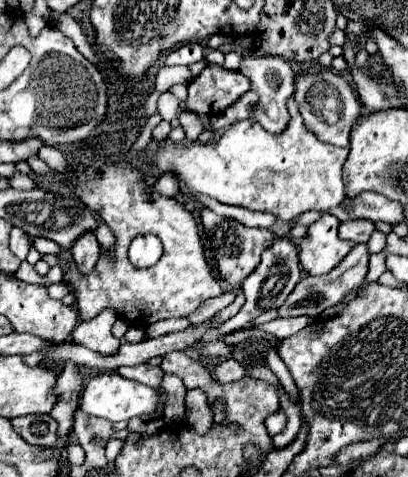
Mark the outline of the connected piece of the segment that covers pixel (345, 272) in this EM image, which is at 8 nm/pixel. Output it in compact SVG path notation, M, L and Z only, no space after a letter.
M357 245L331 273L321 275L321 277L305 277L297 283L297 287L293 289L293 295L289 295L289 299L285 299L285 303L279 307L279 317L297 317L297 315L307 315L317 319L325 309L337 305L351 289L359 287L361 281L367 275L367 267L369 267L369 251L365 245Z

